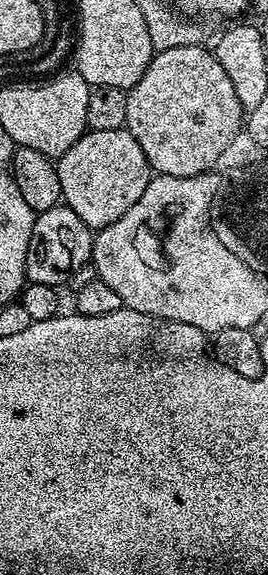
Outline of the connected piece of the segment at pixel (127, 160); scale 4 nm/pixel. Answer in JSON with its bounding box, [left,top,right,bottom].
[56,129,152,229]

